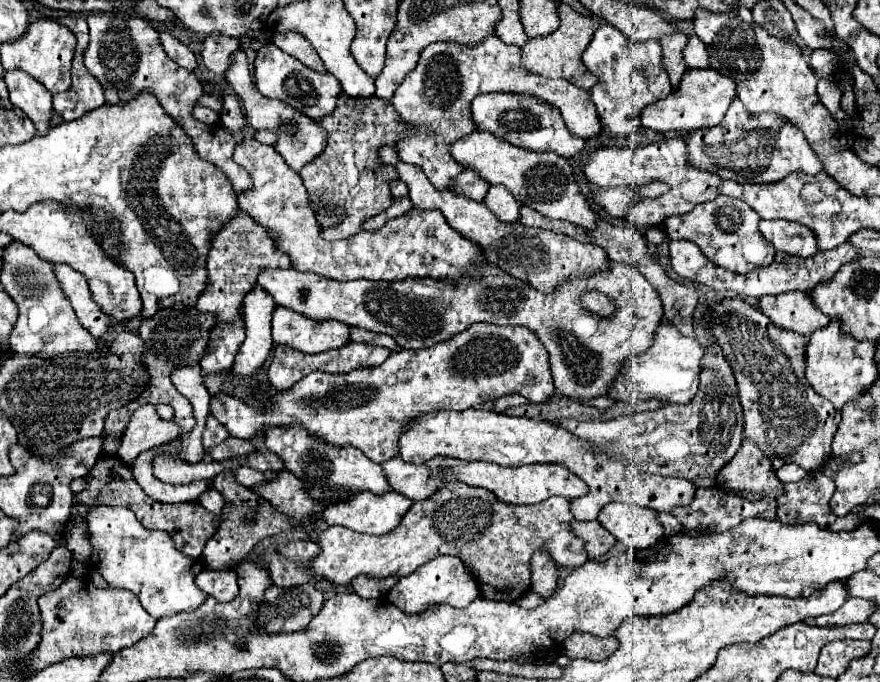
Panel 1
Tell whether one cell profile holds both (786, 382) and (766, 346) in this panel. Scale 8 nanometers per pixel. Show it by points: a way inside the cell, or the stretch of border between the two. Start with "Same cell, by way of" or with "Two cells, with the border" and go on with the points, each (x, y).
Same cell, by way of (785, 366)

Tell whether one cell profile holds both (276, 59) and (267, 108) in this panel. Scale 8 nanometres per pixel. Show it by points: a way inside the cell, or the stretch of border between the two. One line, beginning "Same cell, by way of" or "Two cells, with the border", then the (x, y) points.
Two cells, with the border (254, 79), (261, 95), (269, 99), (278, 99), (284, 104), (294, 107), (297, 111), (304, 113), (307, 117), (319, 122)

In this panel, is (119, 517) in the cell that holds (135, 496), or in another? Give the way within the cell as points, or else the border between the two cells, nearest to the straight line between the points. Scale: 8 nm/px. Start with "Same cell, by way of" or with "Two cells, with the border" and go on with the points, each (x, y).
Two cells, with the border (88, 511), (102, 506), (126, 507), (135, 514), (137, 521), (145, 529), (166, 531), (172, 539)

